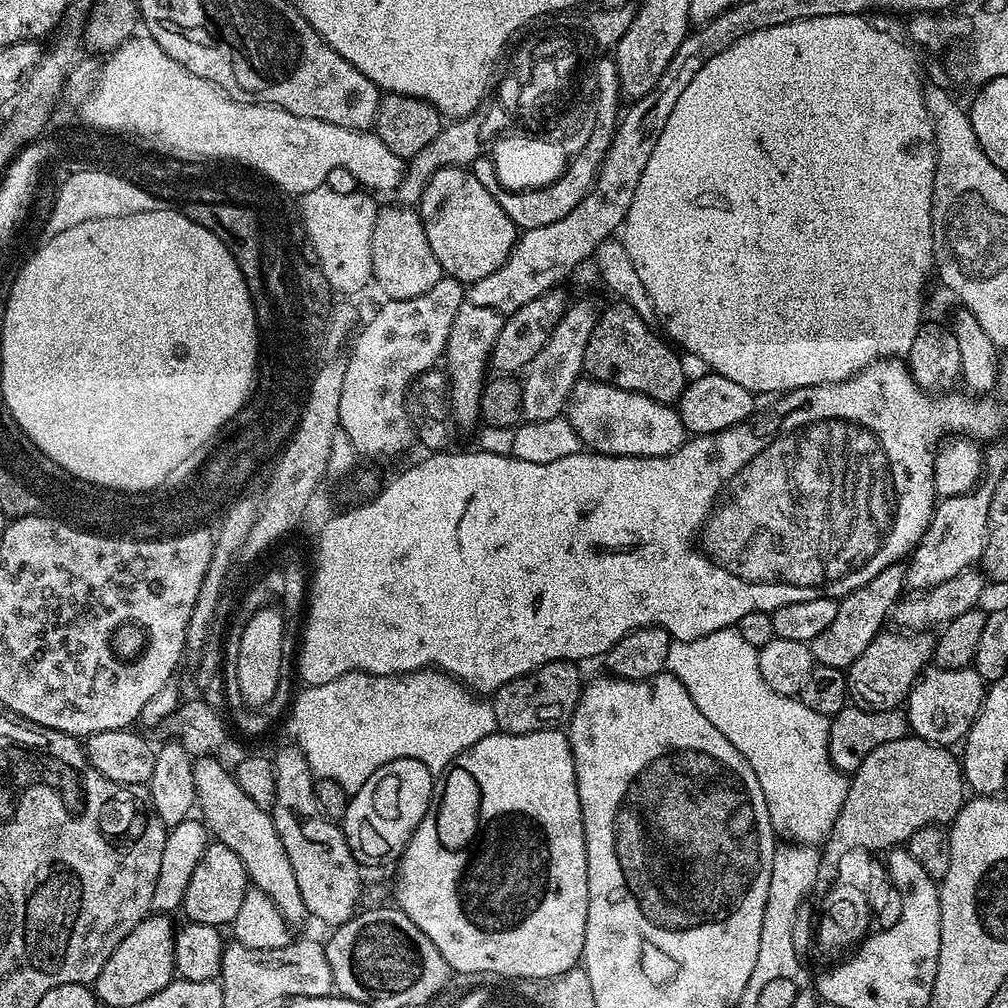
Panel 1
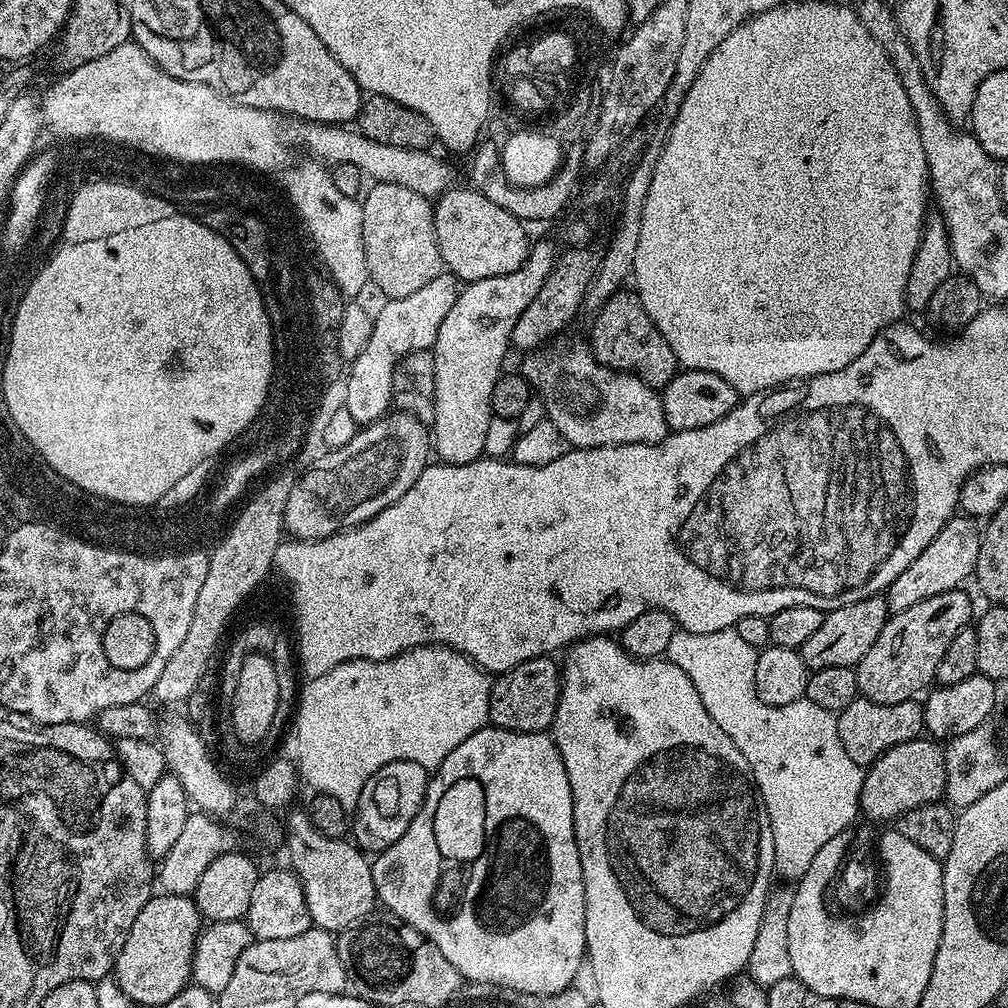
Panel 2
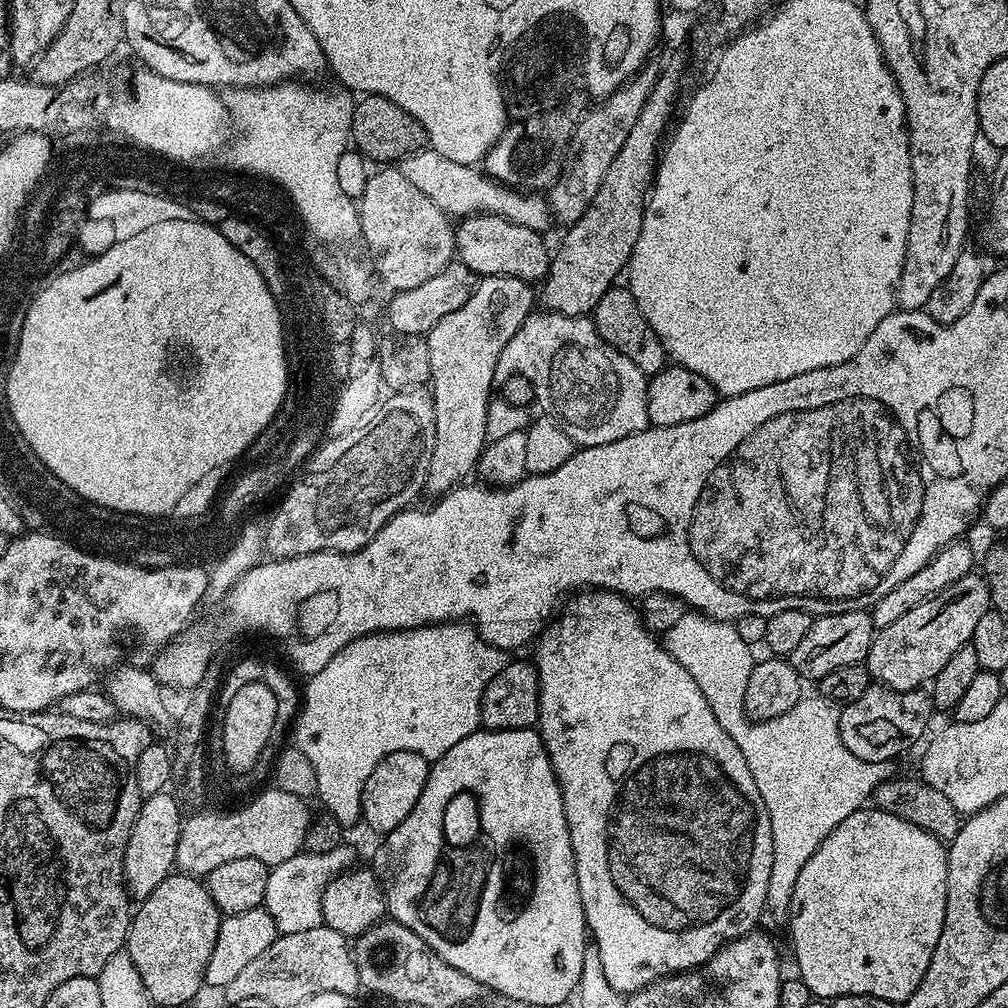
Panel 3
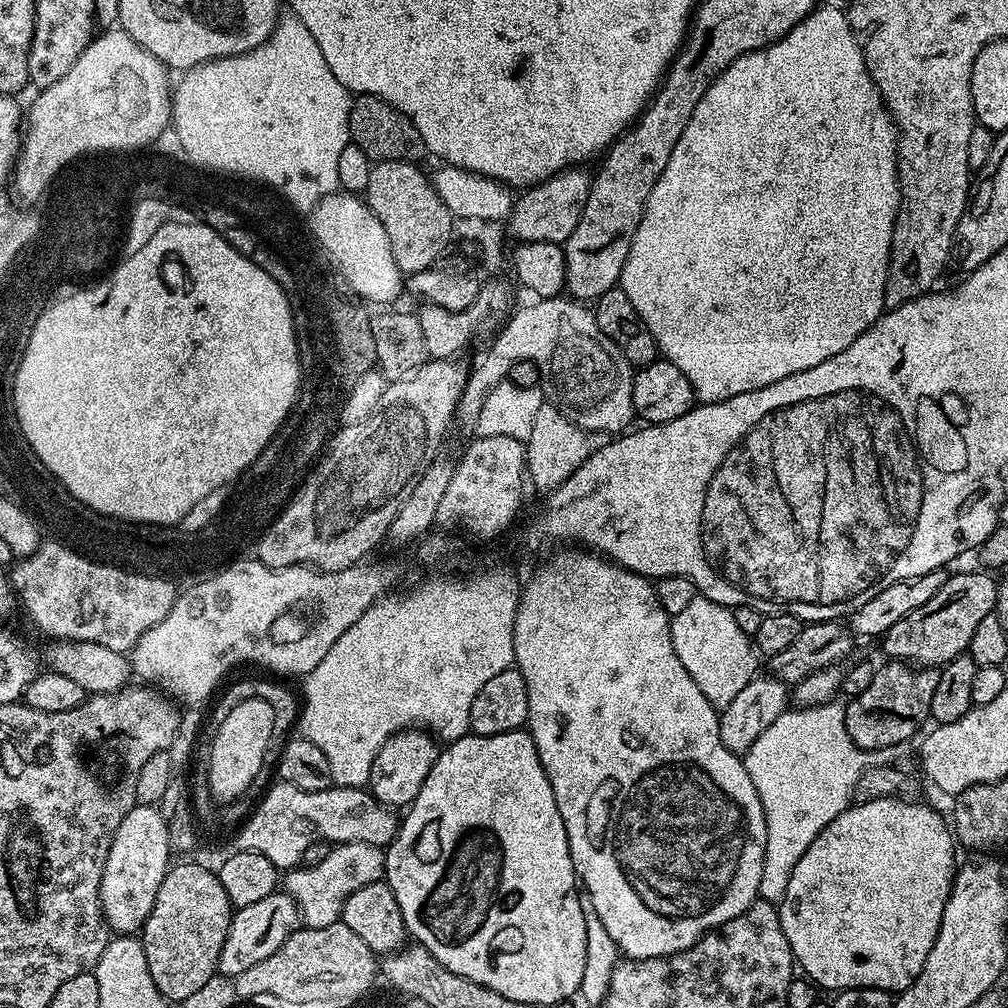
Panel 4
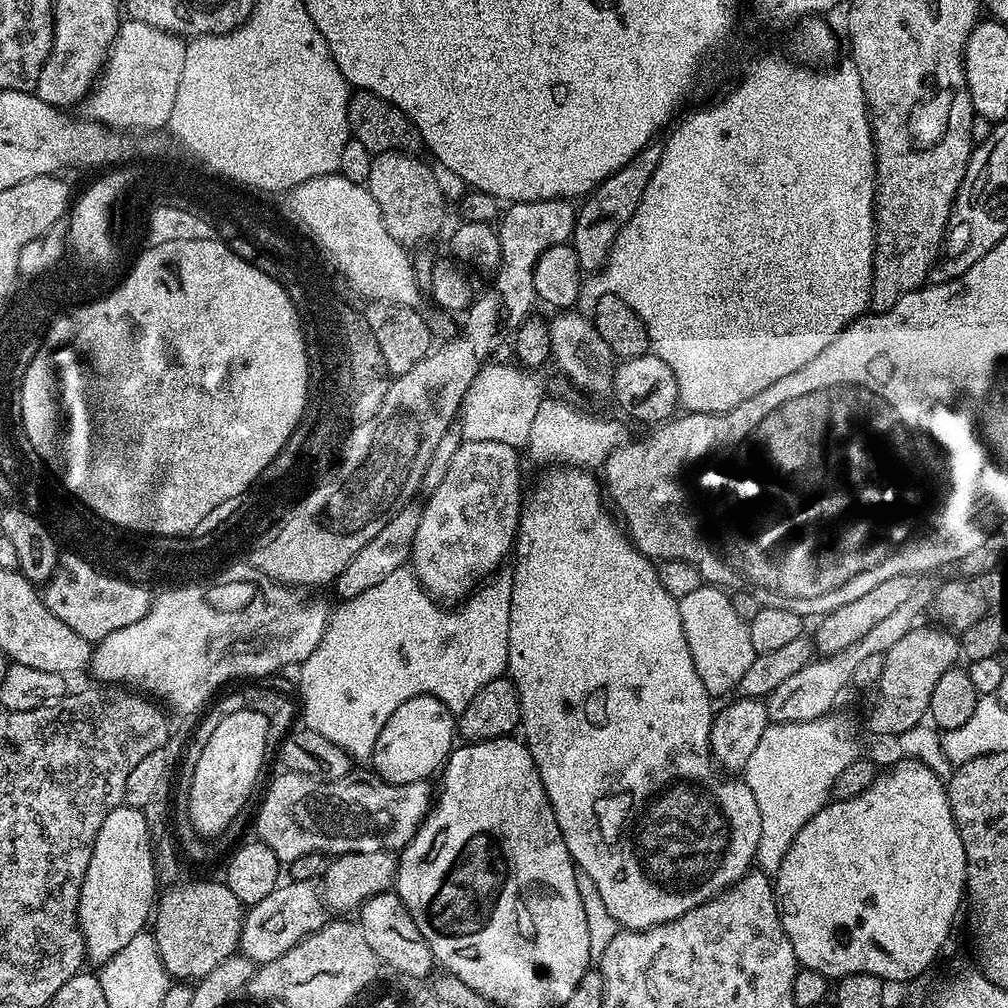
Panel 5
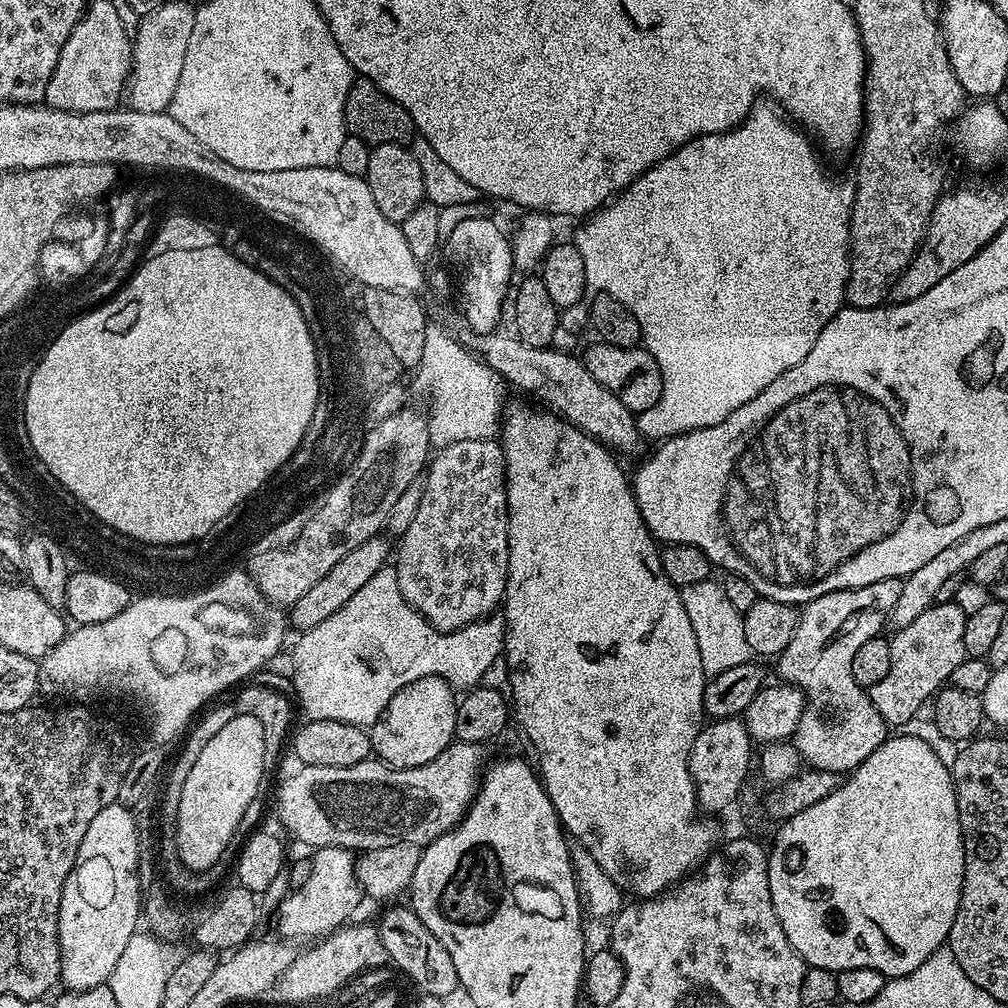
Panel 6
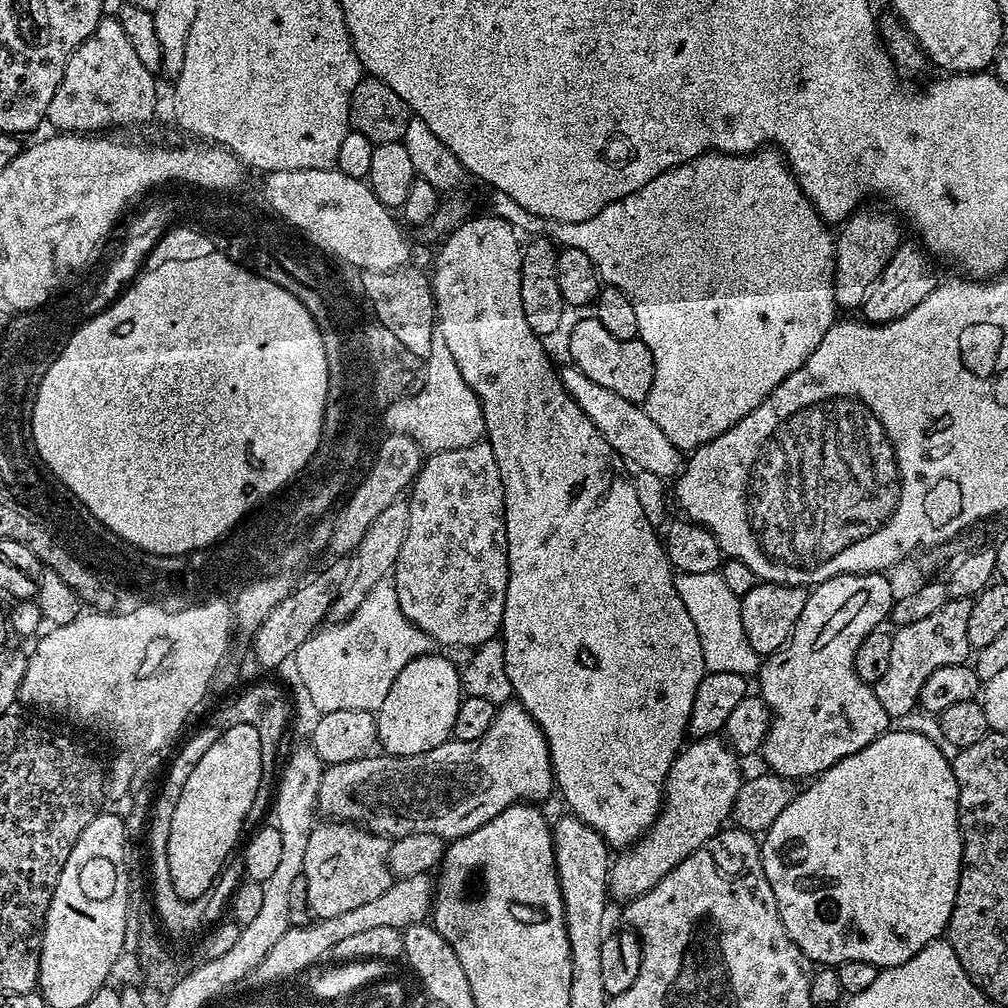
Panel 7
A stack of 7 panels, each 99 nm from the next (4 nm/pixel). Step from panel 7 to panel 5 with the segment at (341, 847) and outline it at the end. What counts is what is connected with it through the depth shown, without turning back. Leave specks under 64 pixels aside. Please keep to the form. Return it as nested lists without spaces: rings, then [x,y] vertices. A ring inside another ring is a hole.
[[[313,881],[281,883],[273,892],[266,894],[262,902],[251,905],[245,911],[239,951],[256,966],[274,962],[274,958],[282,958],[290,946],[298,946],[302,938],[317,932],[329,919],[321,889]]]

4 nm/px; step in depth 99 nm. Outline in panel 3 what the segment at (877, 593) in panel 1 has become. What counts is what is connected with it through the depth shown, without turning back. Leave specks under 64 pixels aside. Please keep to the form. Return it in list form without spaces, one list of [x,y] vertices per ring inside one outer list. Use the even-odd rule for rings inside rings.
[[[864,610],[815,617],[806,638],[802,638],[798,650],[792,652],[790,663],[800,675],[801,681],[818,682],[826,674],[830,674],[830,670],[838,670],[838,666],[864,664],[868,658],[873,635],[871,615]]]

